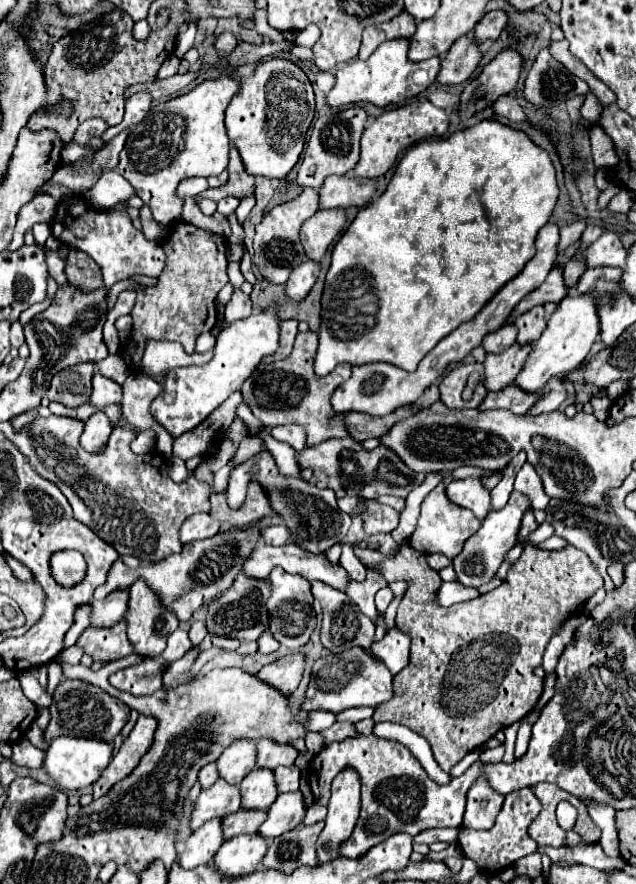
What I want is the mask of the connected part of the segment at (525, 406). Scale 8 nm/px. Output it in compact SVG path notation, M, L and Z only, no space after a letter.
M507 386L501 392L489 392L479 410L489 410L489 408L505 408L515 414L525 414L535 402L539 400L539 394L527 394L515 386Z

